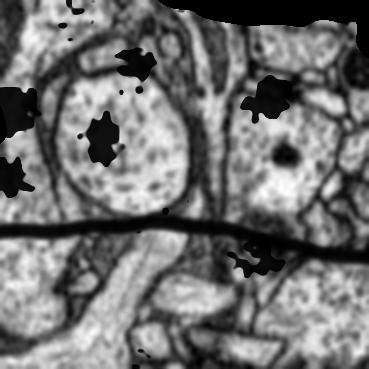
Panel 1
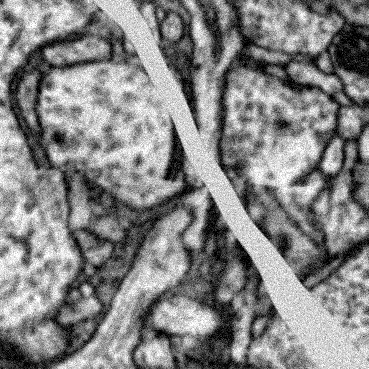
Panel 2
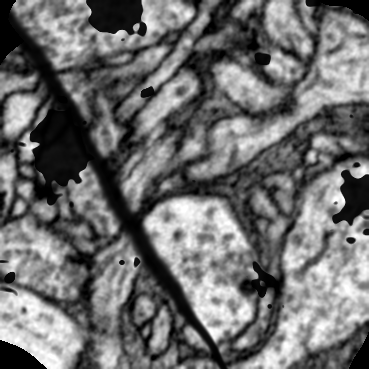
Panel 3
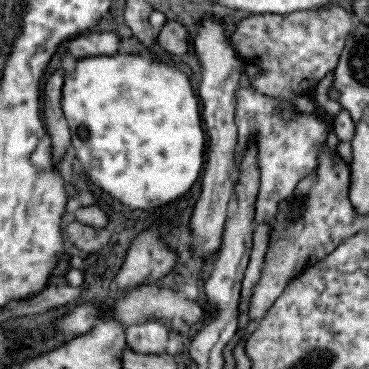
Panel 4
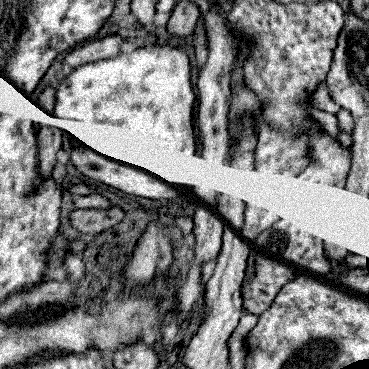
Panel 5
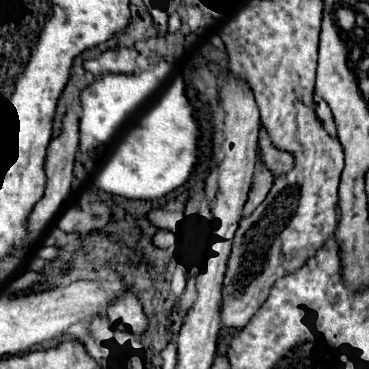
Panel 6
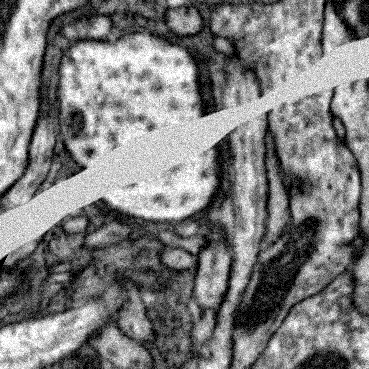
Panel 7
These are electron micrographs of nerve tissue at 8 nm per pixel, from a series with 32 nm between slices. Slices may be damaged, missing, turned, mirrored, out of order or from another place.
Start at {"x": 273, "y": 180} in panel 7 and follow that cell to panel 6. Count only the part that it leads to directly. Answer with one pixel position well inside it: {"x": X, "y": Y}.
{"x": 262, "y": 179}

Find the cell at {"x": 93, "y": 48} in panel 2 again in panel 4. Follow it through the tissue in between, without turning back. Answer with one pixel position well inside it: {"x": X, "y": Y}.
{"x": 98, "y": 43}

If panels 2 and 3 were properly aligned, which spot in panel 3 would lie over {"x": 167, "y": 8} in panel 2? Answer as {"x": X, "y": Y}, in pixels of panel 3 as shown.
{"x": 141, "y": 331}

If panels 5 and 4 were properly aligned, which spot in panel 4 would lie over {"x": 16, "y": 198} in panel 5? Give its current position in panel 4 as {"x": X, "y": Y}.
{"x": 21, "y": 204}

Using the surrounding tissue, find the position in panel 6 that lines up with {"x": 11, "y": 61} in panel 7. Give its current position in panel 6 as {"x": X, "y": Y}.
{"x": 31, "y": 92}

